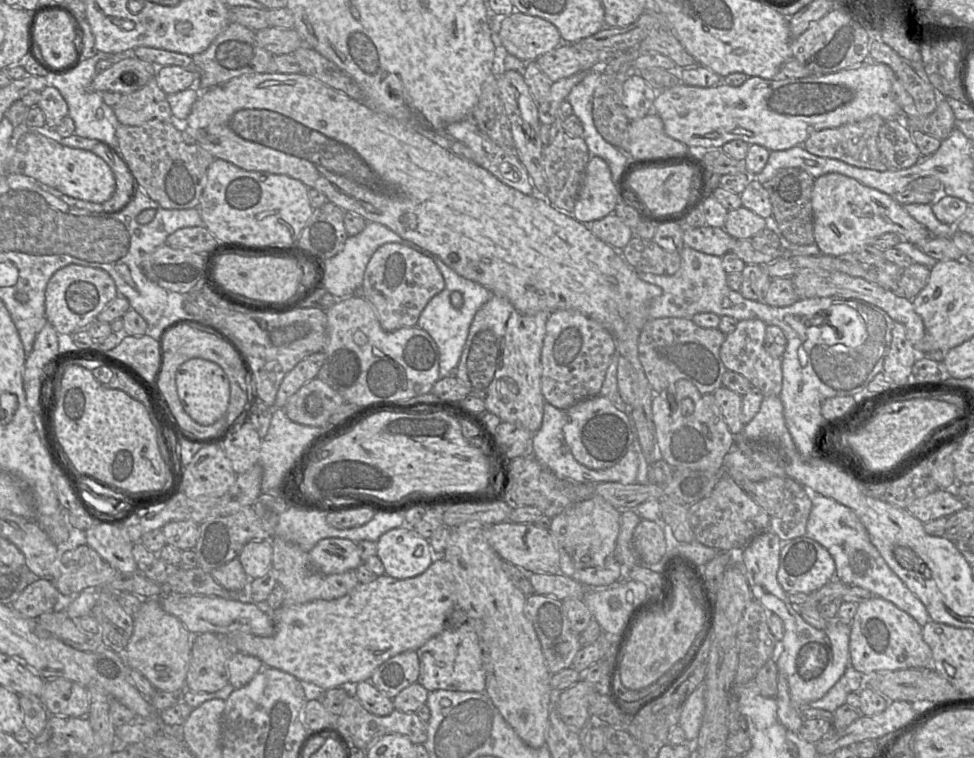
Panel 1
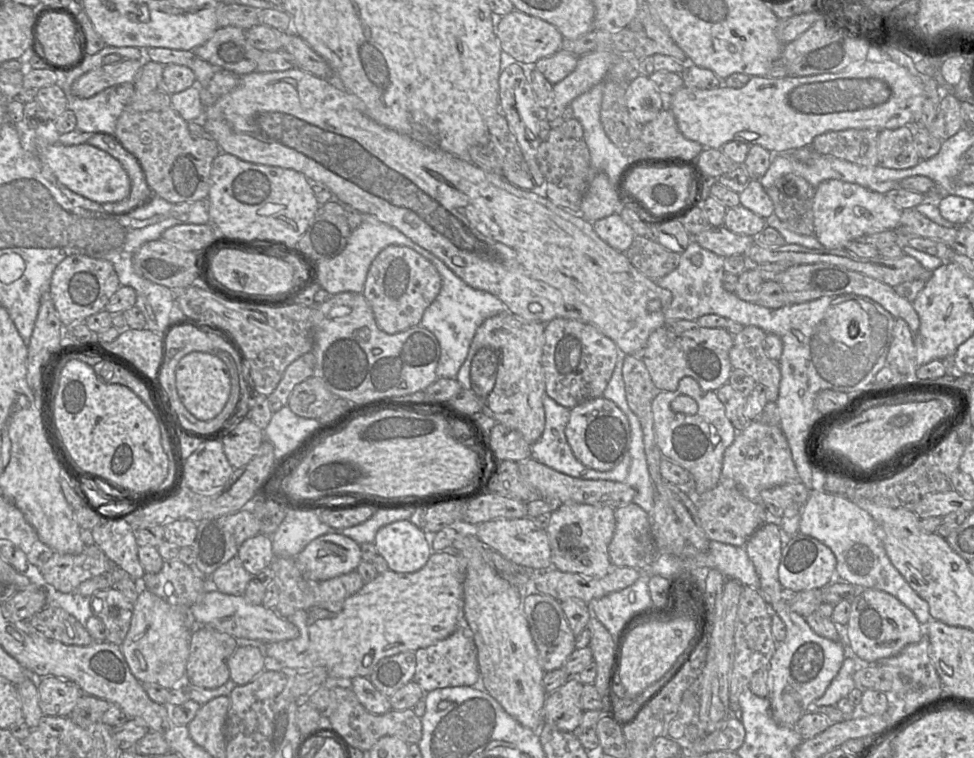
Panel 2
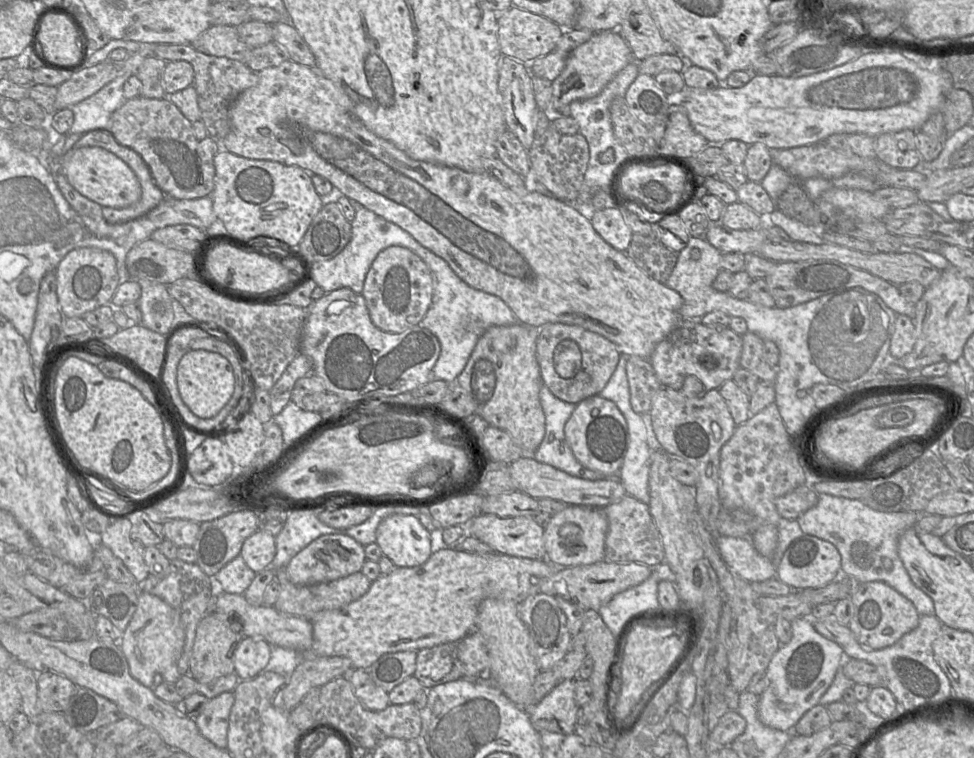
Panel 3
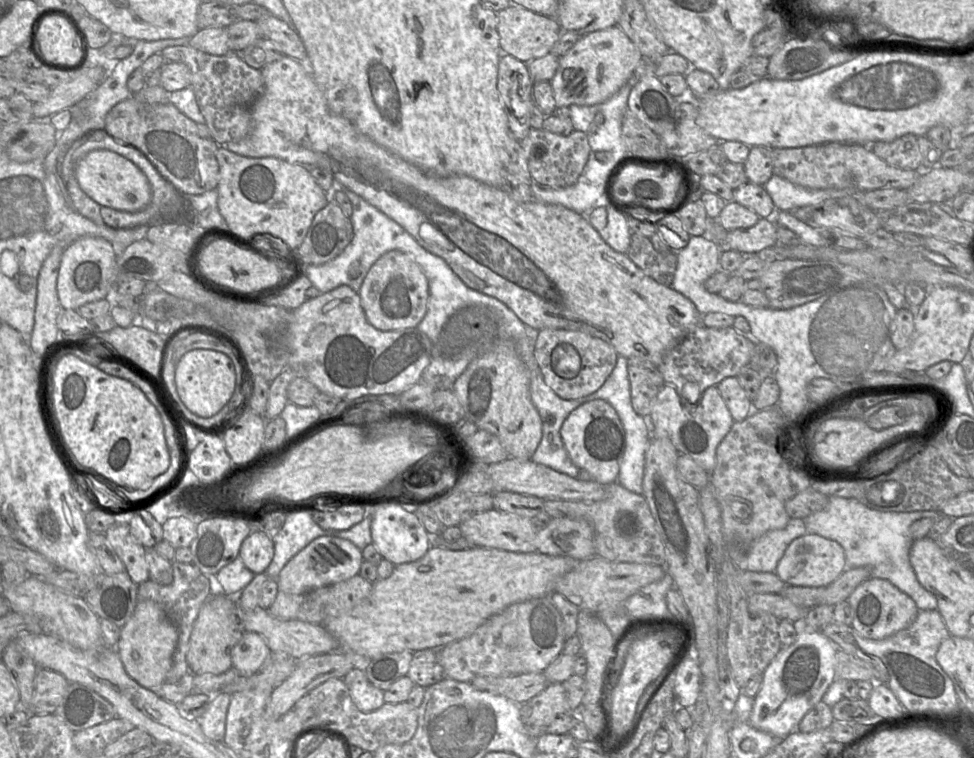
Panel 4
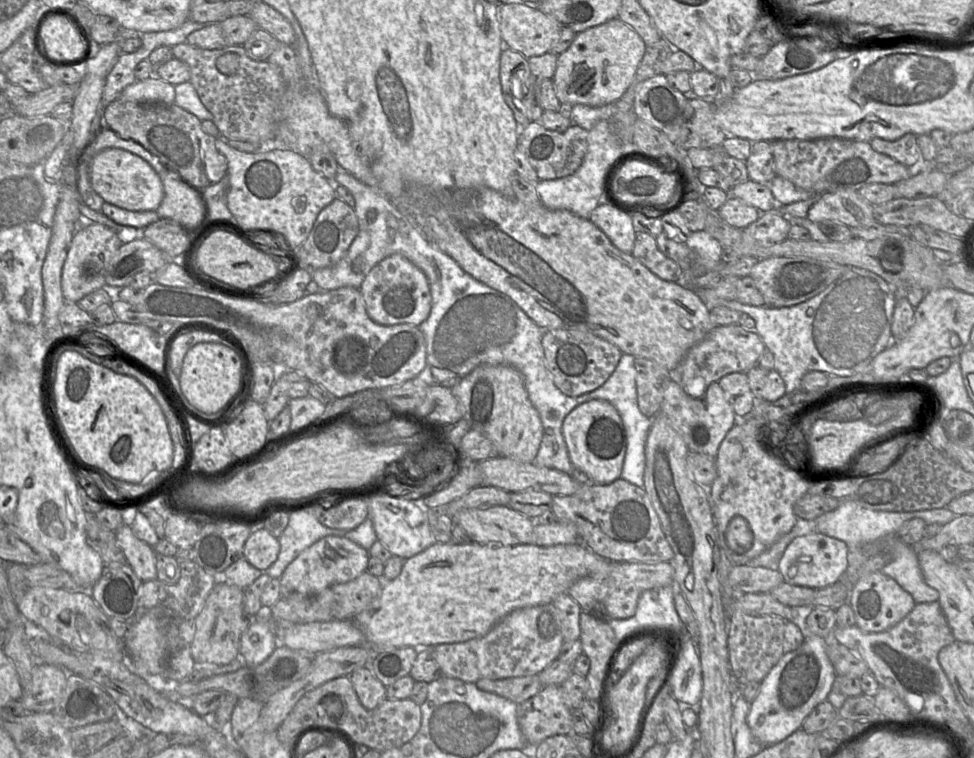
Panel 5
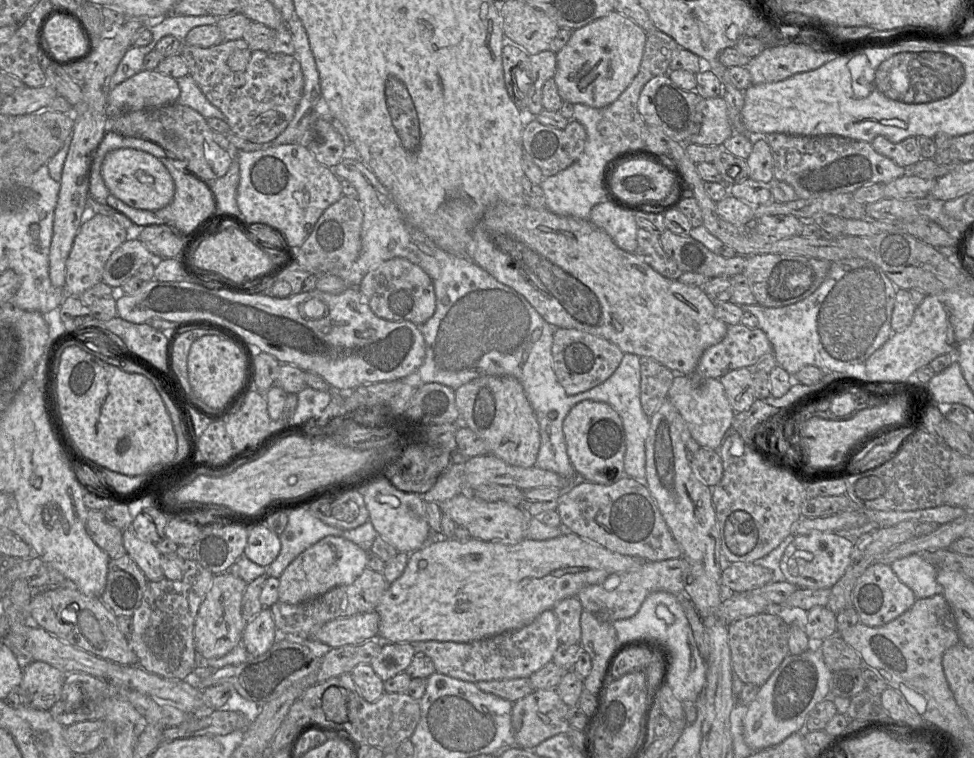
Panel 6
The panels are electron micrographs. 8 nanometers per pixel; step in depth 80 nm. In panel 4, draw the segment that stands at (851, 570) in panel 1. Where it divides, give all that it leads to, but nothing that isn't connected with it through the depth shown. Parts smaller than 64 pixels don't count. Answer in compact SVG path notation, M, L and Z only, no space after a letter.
M829 497L826 507L803 519L808 534L838 542L845 551L846 569L870 567L871 578L885 579L913 599L919 611L936 610L937 599L918 581L910 564L912 542L910 525L921 518L934 521L946 515L939 510L882 512L867 507L855 498Z

